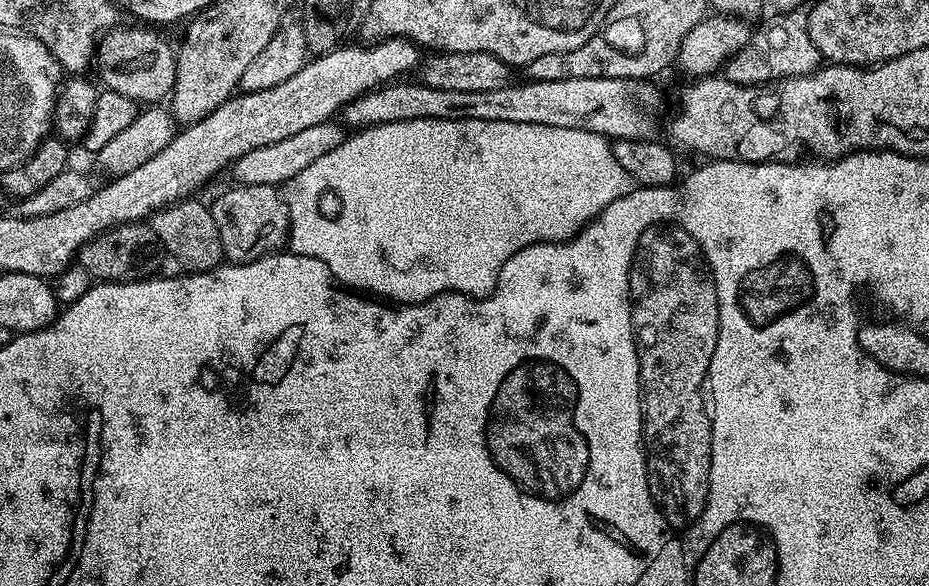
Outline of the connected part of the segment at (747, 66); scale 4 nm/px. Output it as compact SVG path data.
M764 24L753 31L751 38L729 60L724 62L724 79L735 84L765 84L787 76L811 76L821 67L820 51L814 46L807 27L800 24Z

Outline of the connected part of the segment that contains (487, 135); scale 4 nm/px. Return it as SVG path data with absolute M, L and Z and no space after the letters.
M418 118L417 120L407 120L406 122L390 122L389 124L373 124L371 127L362 128L345 135L344 141L338 146L334 146L334 150L330 150L328 154L322 154L322 158L314 158L314 162L310 162L310 166L306 166L306 170L302 170L302 174L298 174L293 180L288 181L286 199L290 226L288 227L287 247L303 256L313 256L322 262L326 262L326 266L330 266L330 274L334 274L334 278L340 281L341 284L398 304L421 304L430 298L442 295L443 292L461 292L464 296L483 298L496 289L498 274L502 270L502 266L506 266L508 259L514 254L518 254L518 250L522 250L531 244L559 244L572 239L587 224L592 223L597 216L600 216L602 210L606 210L606 206L610 206L610 202L618 202L618 198L630 194L633 187L632 176L626 174L626 169L618 163L618 158L614 158L612 144L608 137L599 136L586 130L566 130L566 126L538 126L530 122L474 122L473 120L431 120L430 118Z

